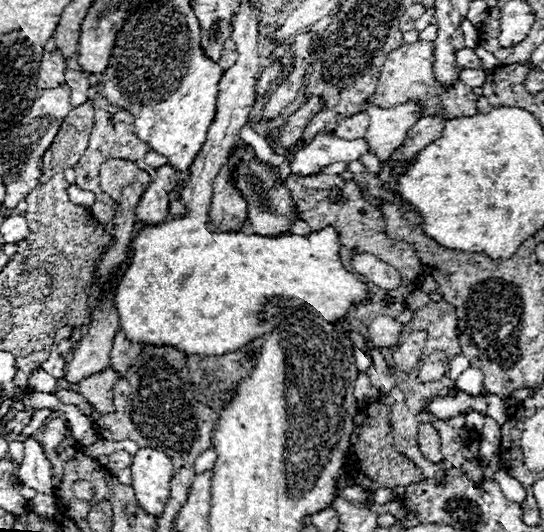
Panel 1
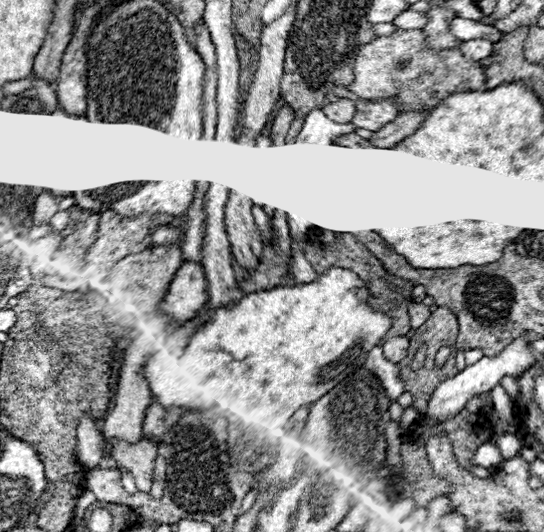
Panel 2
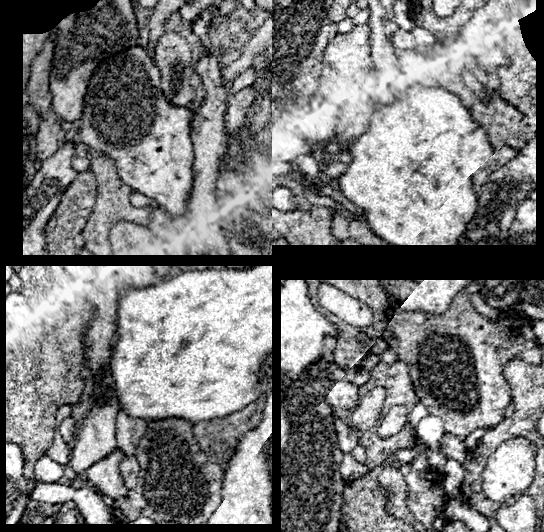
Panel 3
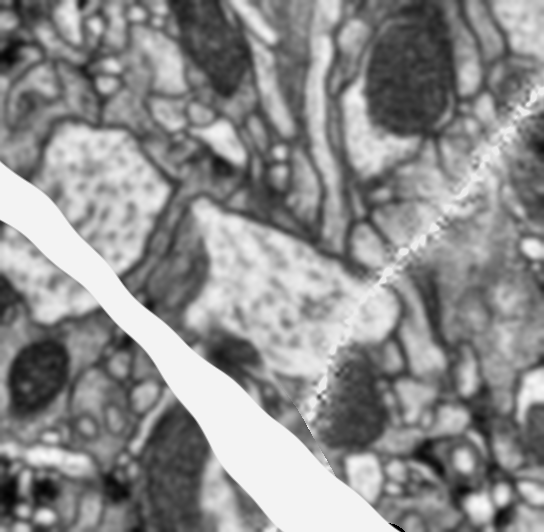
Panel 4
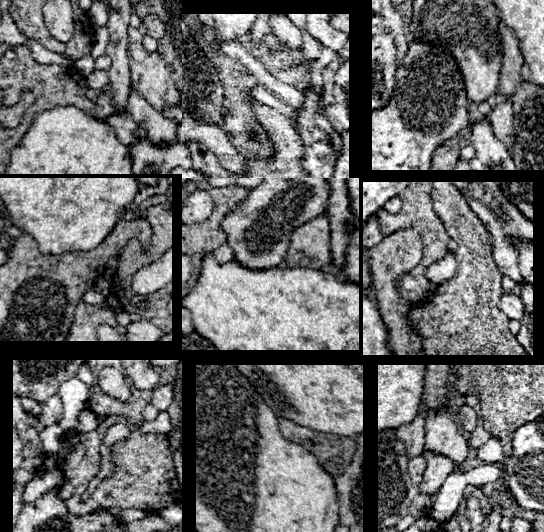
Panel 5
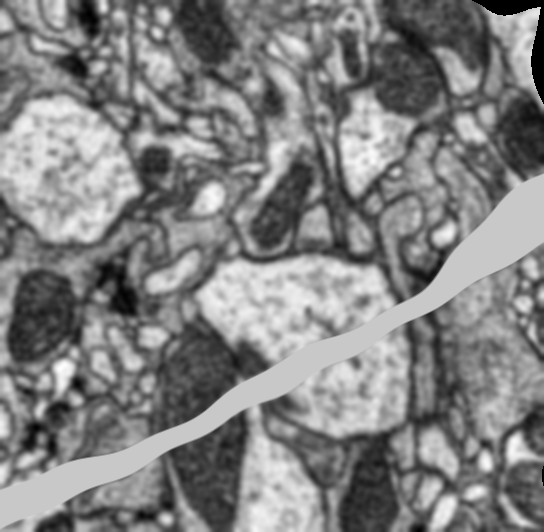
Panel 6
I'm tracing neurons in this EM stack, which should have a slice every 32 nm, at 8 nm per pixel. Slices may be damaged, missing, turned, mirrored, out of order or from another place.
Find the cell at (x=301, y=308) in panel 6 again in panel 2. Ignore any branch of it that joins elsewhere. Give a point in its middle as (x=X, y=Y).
(x=257, y=372)

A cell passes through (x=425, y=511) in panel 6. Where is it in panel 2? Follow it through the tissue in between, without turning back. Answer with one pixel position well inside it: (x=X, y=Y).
(x=137, y=457)

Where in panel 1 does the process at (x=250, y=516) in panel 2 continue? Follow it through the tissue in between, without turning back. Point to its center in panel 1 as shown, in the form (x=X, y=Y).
(x=191, y=521)

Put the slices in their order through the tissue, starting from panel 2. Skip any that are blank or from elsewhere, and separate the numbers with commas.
2, 4, 1, 3, 5, 6

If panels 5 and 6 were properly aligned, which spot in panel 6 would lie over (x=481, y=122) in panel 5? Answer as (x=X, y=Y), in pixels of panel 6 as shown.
(x=464, y=114)

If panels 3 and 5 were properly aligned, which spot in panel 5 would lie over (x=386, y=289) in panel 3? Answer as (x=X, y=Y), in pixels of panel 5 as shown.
(x=117, y=257)

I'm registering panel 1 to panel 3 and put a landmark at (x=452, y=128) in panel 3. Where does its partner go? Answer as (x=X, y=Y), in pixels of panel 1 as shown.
(x=529, y=143)

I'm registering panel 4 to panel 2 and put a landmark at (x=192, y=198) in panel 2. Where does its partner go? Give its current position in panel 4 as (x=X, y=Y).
(x=351, y=165)

